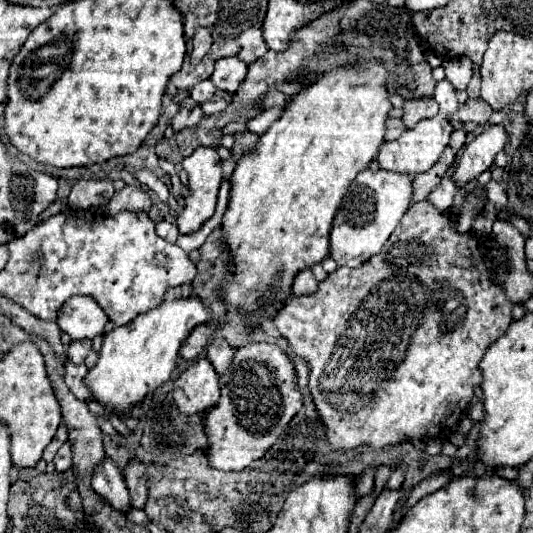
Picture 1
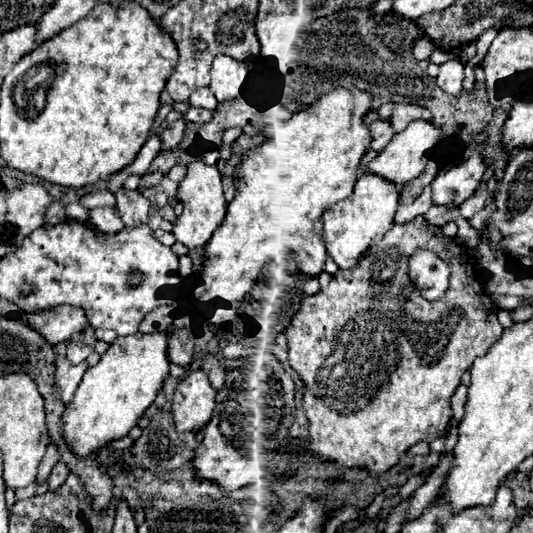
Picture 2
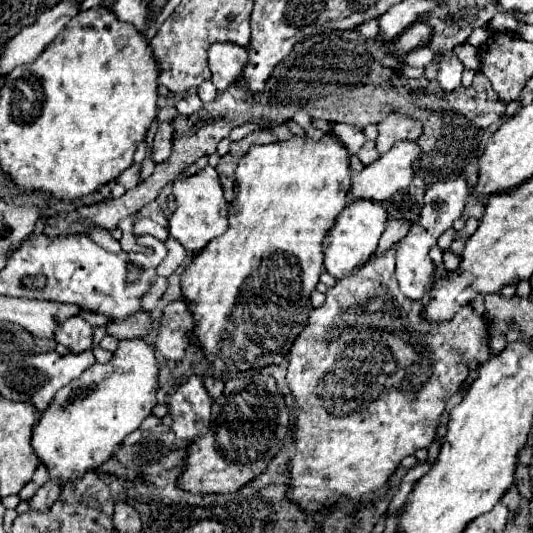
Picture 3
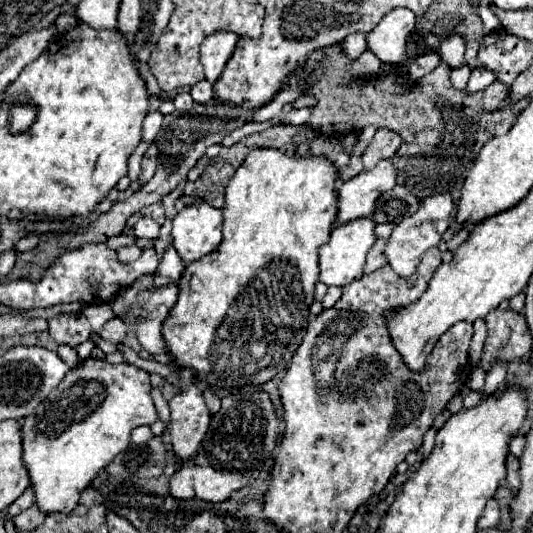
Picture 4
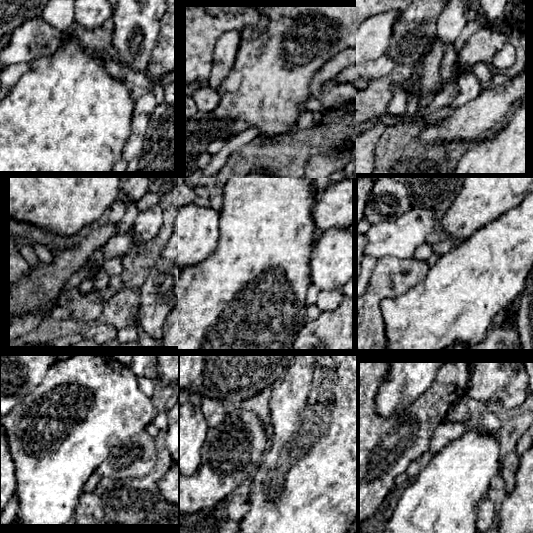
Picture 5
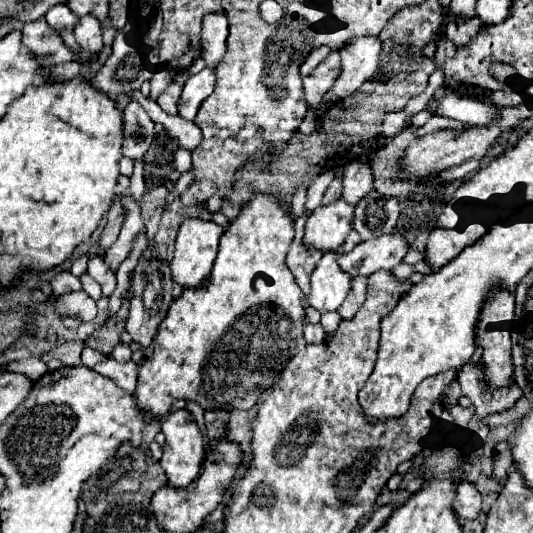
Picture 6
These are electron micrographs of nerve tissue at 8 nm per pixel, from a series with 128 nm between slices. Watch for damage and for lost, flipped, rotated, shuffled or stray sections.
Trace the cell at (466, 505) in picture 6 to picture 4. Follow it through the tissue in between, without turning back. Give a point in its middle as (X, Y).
(492, 514)

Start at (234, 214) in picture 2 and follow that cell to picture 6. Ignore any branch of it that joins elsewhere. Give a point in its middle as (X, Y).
(224, 344)

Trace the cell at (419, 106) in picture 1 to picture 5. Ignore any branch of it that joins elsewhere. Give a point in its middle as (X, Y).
(358, 159)

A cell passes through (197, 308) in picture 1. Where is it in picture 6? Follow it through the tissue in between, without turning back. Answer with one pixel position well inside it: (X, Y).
(71, 425)

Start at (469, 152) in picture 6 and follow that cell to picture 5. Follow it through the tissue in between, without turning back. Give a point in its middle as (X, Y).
(467, 122)

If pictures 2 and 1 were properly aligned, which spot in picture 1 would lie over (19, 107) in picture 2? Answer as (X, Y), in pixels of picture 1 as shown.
(20, 102)

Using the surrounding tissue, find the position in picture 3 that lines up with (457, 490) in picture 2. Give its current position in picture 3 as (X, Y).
(456, 495)

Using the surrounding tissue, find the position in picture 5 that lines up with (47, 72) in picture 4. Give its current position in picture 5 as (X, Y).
(43, 65)

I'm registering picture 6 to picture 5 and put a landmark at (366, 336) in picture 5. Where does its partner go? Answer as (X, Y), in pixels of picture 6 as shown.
(364, 343)

